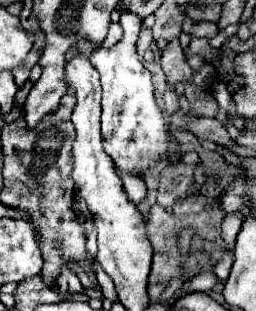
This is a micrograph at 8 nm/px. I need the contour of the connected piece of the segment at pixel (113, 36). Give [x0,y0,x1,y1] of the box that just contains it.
[102,23,122,47]

